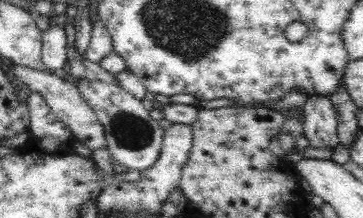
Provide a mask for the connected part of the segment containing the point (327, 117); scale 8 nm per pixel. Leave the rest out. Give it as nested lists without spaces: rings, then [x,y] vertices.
[[[307,95],[301,108],[305,114],[304,136],[312,147],[336,148],[338,139],[336,111],[329,95]]]

